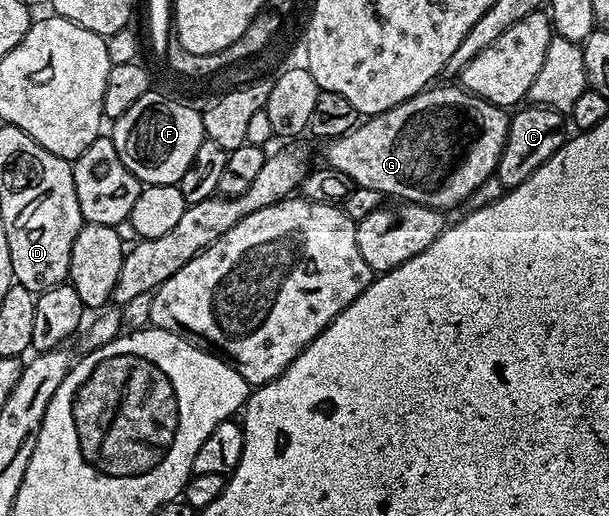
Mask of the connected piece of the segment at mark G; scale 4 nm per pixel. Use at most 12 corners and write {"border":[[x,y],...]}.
{"border":[[429,86],[331,140],[355,186],[447,212],[497,174],[509,112]]}

